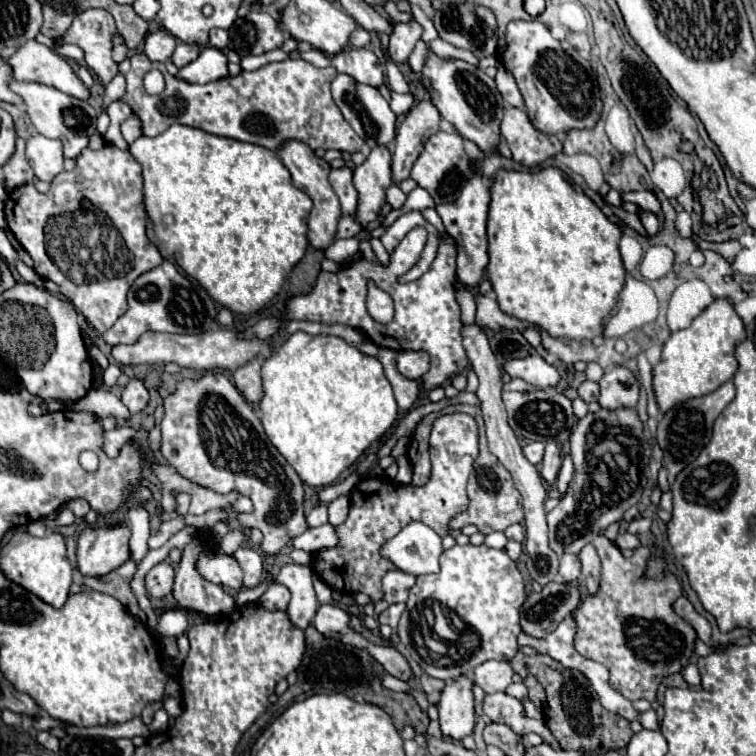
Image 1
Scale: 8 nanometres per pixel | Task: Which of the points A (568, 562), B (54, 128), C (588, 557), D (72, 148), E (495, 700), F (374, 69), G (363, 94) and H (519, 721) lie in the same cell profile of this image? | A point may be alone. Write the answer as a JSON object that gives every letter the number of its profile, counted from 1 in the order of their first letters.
{"A":1,"B":2,"C":3,"D":2,"E":4,"F":5,"G":6,"H":4}

